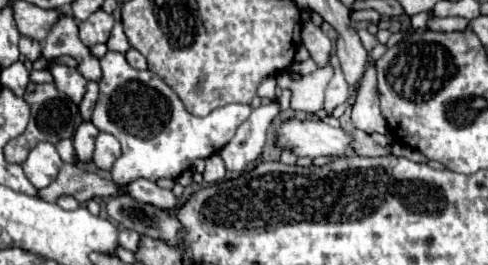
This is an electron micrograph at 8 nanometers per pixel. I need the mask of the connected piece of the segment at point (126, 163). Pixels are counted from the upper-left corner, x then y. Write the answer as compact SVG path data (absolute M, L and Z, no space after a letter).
M108 51L100 59L100 67L102 79L92 123L100 132L113 135L114 127L109 127L116 125L116 139L122 143L122 155L110 169L116 183L128 185L136 179L158 181L166 177L178 179L196 159L206 159L220 151L252 113L250 105L224 105L206 117L196 117L184 109L180 97L158 75L148 69L140 71L130 67L122 53Z

